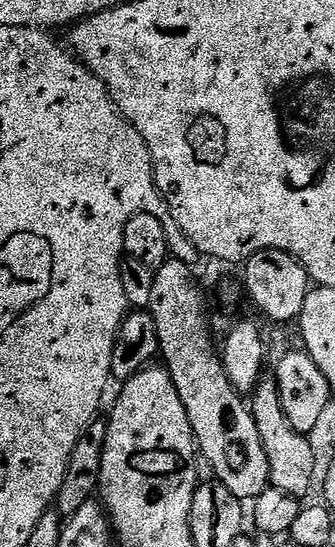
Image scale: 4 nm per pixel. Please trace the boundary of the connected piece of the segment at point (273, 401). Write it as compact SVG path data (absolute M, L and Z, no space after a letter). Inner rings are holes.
M262 375L251 393L248 406L249 413L255 418L255 426L259 429L259 442L263 442L263 450L267 453L270 485L283 490L283 494L305 498L312 490L313 479L317 476L317 452L309 441L312 439L287 422L287 414L283 414L283 402L279 398L276 375Z

